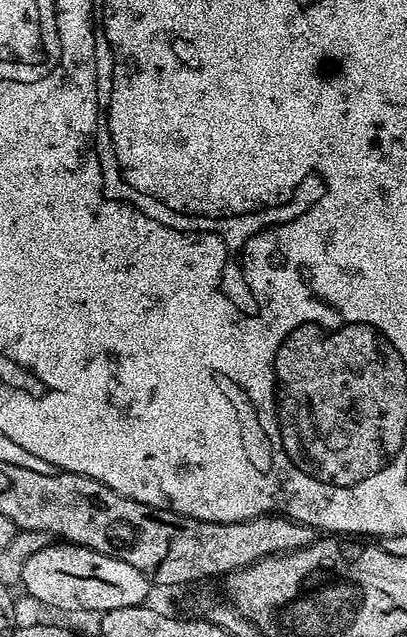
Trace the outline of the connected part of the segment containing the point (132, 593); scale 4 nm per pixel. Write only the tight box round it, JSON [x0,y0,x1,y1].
[21,543,149,615]

